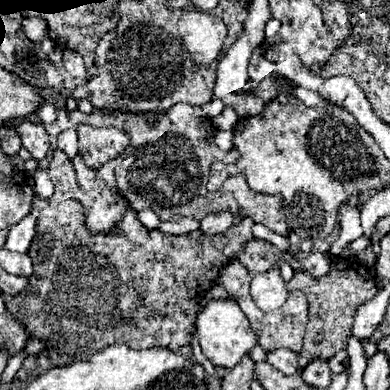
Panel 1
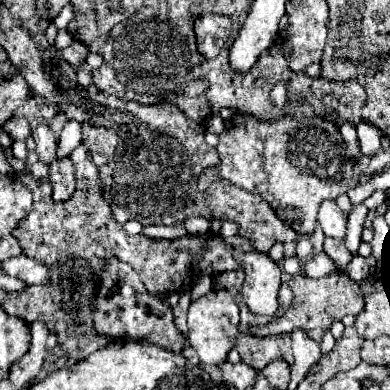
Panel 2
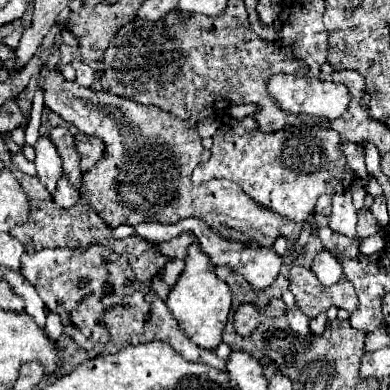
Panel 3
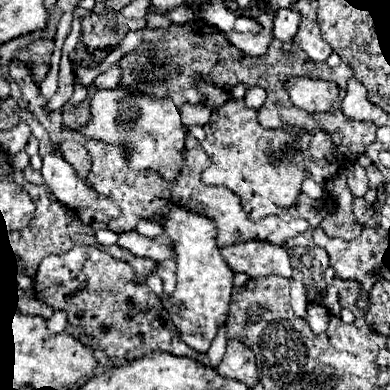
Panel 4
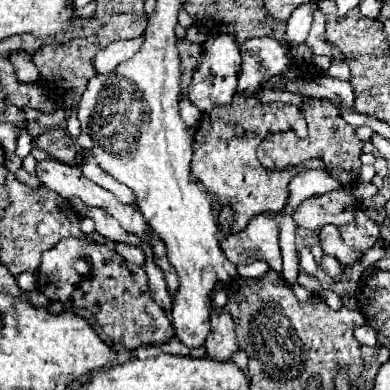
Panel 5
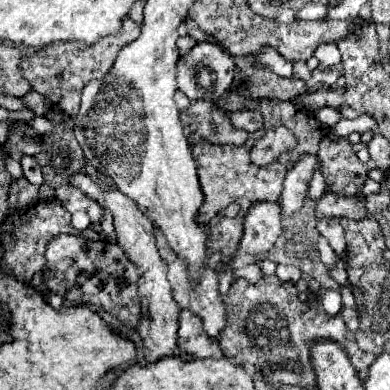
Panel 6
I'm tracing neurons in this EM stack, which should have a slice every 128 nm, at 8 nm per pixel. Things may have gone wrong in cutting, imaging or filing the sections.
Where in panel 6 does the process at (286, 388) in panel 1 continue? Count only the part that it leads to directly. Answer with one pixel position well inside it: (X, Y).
(98, 273)

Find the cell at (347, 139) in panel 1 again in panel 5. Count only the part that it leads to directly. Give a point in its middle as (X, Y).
(227, 164)

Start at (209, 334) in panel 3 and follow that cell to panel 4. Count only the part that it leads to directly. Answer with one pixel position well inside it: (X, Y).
(198, 308)

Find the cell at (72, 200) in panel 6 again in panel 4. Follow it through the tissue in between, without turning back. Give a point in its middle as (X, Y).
(161, 249)

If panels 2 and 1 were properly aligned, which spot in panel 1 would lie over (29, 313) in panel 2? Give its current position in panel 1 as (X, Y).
(38, 308)

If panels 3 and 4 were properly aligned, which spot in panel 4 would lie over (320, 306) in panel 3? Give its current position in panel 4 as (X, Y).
(325, 313)

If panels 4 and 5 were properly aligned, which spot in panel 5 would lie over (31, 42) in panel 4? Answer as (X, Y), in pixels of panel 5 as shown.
(26, 35)

